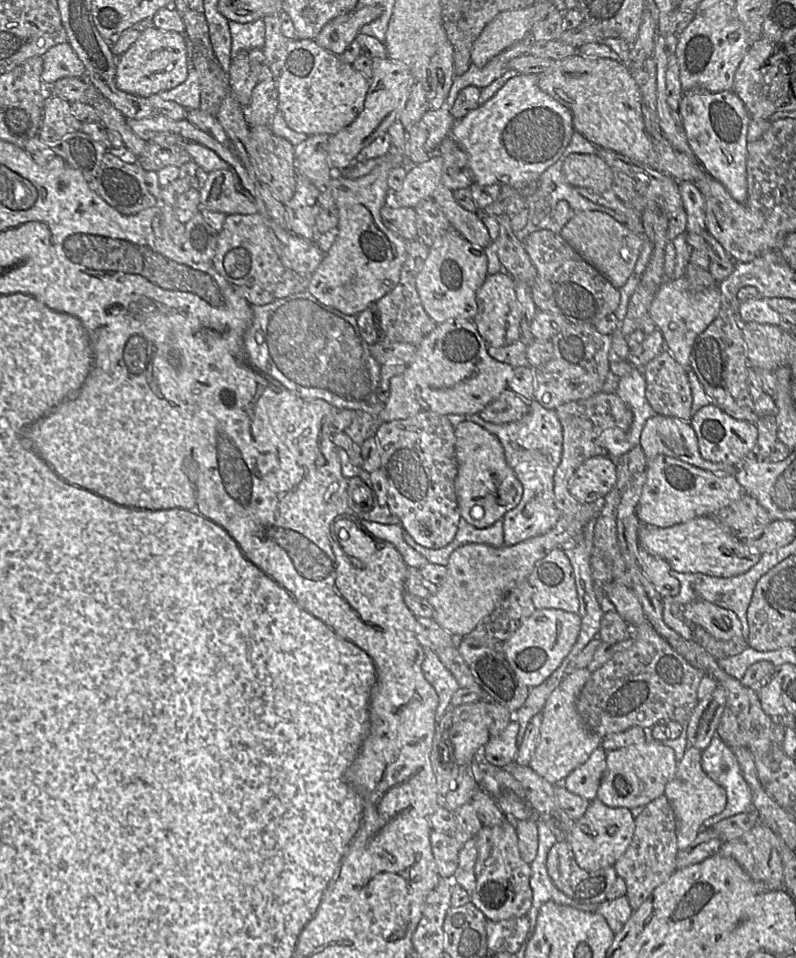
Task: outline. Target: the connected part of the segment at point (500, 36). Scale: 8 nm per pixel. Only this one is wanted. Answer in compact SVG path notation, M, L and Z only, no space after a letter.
M532 6L499 13L488 23L471 49L471 64L484 67L493 57L527 37L535 23Z

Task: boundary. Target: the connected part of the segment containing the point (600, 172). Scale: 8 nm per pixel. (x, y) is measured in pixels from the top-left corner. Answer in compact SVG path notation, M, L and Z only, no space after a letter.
M571 154L563 163L566 182L574 188L584 188L602 194L613 186L613 175L608 165L592 154Z

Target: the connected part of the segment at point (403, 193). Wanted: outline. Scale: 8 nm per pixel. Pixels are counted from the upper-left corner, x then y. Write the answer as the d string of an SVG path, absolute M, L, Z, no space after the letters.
M441 155L432 157L408 168L402 186L397 191L389 191L386 204L393 207L414 208L421 201L433 200L434 193L441 185L443 158Z

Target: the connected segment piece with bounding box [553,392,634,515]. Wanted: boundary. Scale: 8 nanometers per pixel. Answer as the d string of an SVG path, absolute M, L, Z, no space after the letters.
M599 392L587 399L576 400L560 405L555 410L563 430L563 451L559 466L553 479L555 506L562 515L575 515L583 505L574 498L568 489L568 483L578 466L594 456L608 456L607 450L595 444L601 433L610 428L629 431L633 423L630 407L615 393Z

